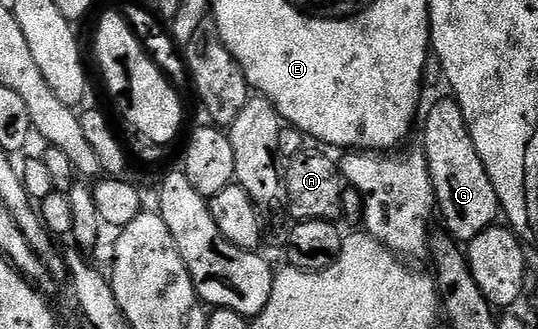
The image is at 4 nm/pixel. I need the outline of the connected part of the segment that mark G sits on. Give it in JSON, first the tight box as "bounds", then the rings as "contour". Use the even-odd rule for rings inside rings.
{"bounds":[420,100,500,242],"contour":[[[438,100],[431,106],[430,113],[426,116],[426,125],[422,128],[420,147],[426,154],[436,208],[440,220],[446,223],[443,224],[445,231],[459,242],[474,240],[476,234],[497,221],[494,219],[500,216],[500,205],[492,186],[492,178],[488,178],[488,170],[484,170],[484,162],[480,162],[476,142],[472,142],[464,110],[457,100]]]}

